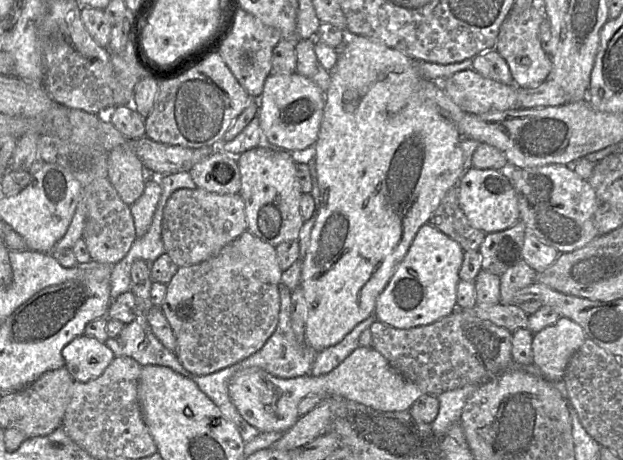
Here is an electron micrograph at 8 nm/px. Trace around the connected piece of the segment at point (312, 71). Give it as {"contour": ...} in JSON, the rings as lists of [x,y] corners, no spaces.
{"contour":[[[300,39],[295,44],[296,72],[316,83],[325,93],[331,83],[330,72],[319,62],[314,39]]]}

